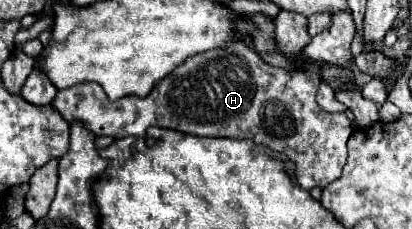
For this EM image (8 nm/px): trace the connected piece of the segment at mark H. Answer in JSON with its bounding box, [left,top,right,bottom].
[65,42,353,190]

